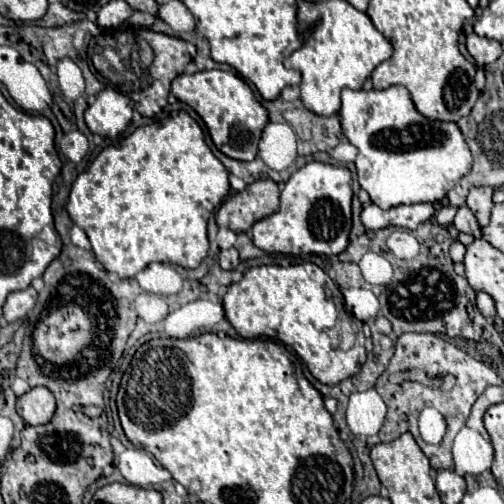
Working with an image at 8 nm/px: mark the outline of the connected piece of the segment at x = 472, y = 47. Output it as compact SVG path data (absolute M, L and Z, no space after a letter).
M470 34L470 36L466 38L466 48L468 48L470 56L472 56L480 66L486 66L486 64L496 62L498 56L502 54L500 42L488 40L488 38L480 38L480 36L476 36L476 34Z

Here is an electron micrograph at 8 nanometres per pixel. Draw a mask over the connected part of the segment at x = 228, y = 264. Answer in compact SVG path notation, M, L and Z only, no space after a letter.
M228 248L228 250L220 250L220 266L224 270L234 270L238 266L238 252L234 248Z

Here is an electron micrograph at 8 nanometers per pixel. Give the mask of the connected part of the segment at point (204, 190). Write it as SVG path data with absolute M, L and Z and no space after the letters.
M178 110L162 122L136 128L122 142L106 146L72 182L66 210L72 222L90 238L98 262L120 278L134 278L152 262L198 268L208 252L206 222L228 192L228 170L206 146L200 124L188 112Z

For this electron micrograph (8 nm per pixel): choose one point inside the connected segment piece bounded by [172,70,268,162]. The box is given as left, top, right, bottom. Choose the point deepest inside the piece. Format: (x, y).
(234, 118)

